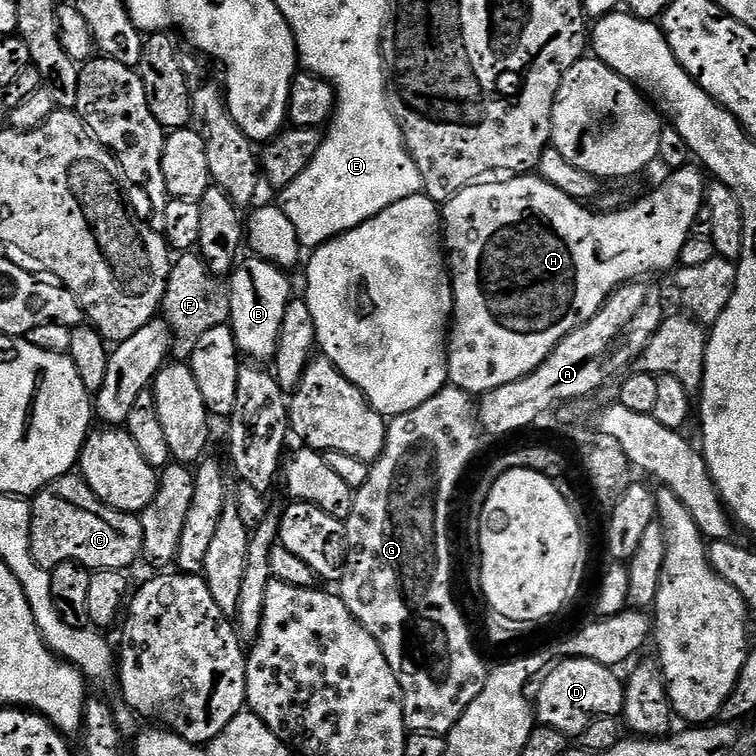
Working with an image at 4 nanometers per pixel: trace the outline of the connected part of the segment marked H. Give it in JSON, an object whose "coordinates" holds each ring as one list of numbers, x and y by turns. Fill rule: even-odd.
{"coordinates":[[696,168,673,171,669,180,629,208,600,212,591,212,591,207,570,198,538,174,477,182,443,201,442,247,452,278,448,384,469,394,483,394,526,378,550,358,562,338,590,322,623,284,648,278,651,272,675,269,682,246,692,235,698,210,706,204,705,173]]}

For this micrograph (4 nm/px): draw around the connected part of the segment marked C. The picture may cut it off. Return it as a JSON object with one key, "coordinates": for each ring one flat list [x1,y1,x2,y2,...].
{"coordinates":[[79,474,60,476,50,482,31,497,32,521,30,522,30,550,34,554,34,562,46,569,57,568,62,562,73,560,89,570,114,568,128,570,128,567,137,559,141,559,144,547,142,546,142,526,139,515,131,512,120,512,103,504,90,490,84,477]]}

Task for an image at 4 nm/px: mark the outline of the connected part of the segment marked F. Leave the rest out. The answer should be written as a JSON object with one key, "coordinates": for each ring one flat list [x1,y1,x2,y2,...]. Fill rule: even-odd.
{"coordinates":[[195,251,177,255,172,261,172,269,166,282,162,319,172,331,171,359,176,362,191,361,194,346,214,326,228,324,230,314,229,289,221,277,215,276,206,262]]}

